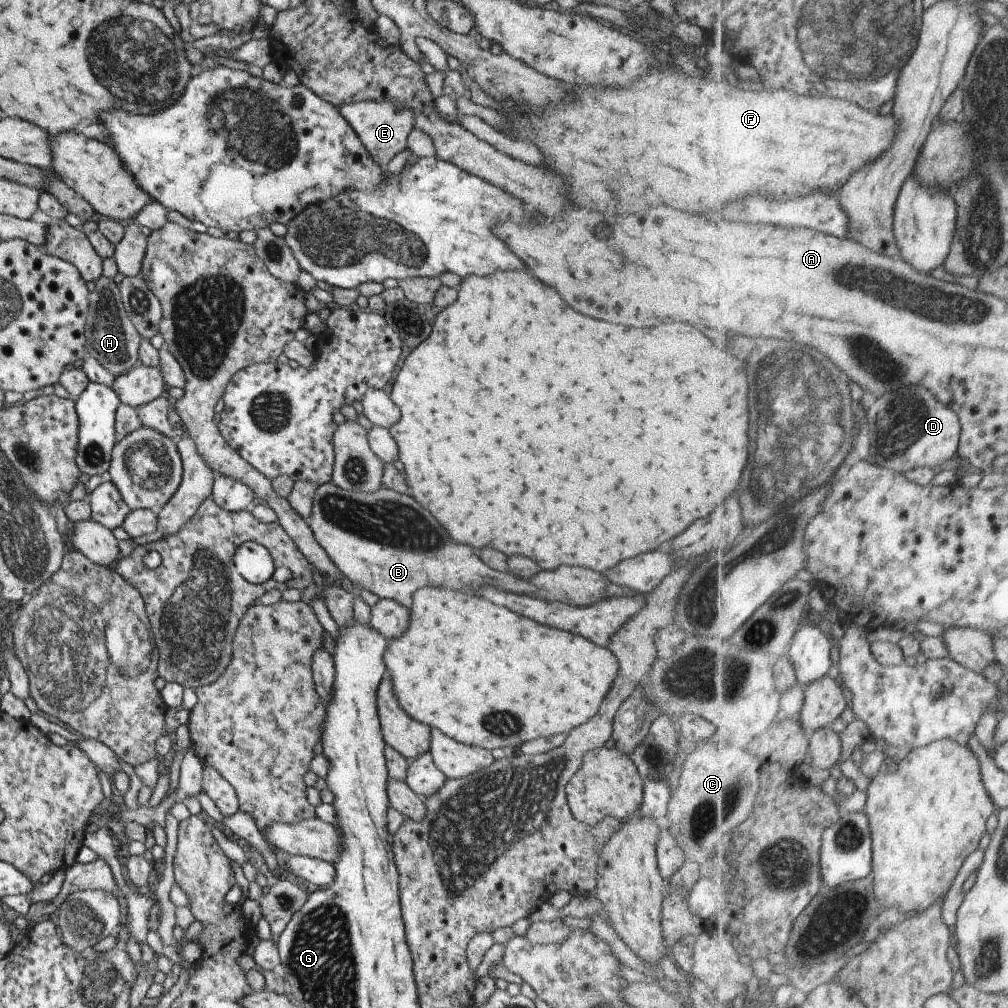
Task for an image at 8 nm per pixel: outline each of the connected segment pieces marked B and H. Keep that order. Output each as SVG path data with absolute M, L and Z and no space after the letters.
M332 482L317 485L306 522L317 544L350 584L357 584L361 590L372 592L379 599L398 602L408 610L414 592L425 587L443 587L464 593L478 591L482 587L493 587L506 593L535 597L547 602L560 602L574 607L589 606L599 599L606 598L603 588L608 582L605 582L605 578L599 576L597 572L591 572L585 568L559 566L551 572L541 570L527 580L515 578L511 572L493 570L477 558L469 546L455 544L449 538L449 534L443 530L443 526L435 522L431 512L421 506L410 494L398 493L385 487L363 494L363 492L340 489Z
M99 277L95 288L88 294L88 317L86 318L86 355L95 359L110 375L118 377L138 364L140 336L131 321L124 316L118 286L110 278Z

